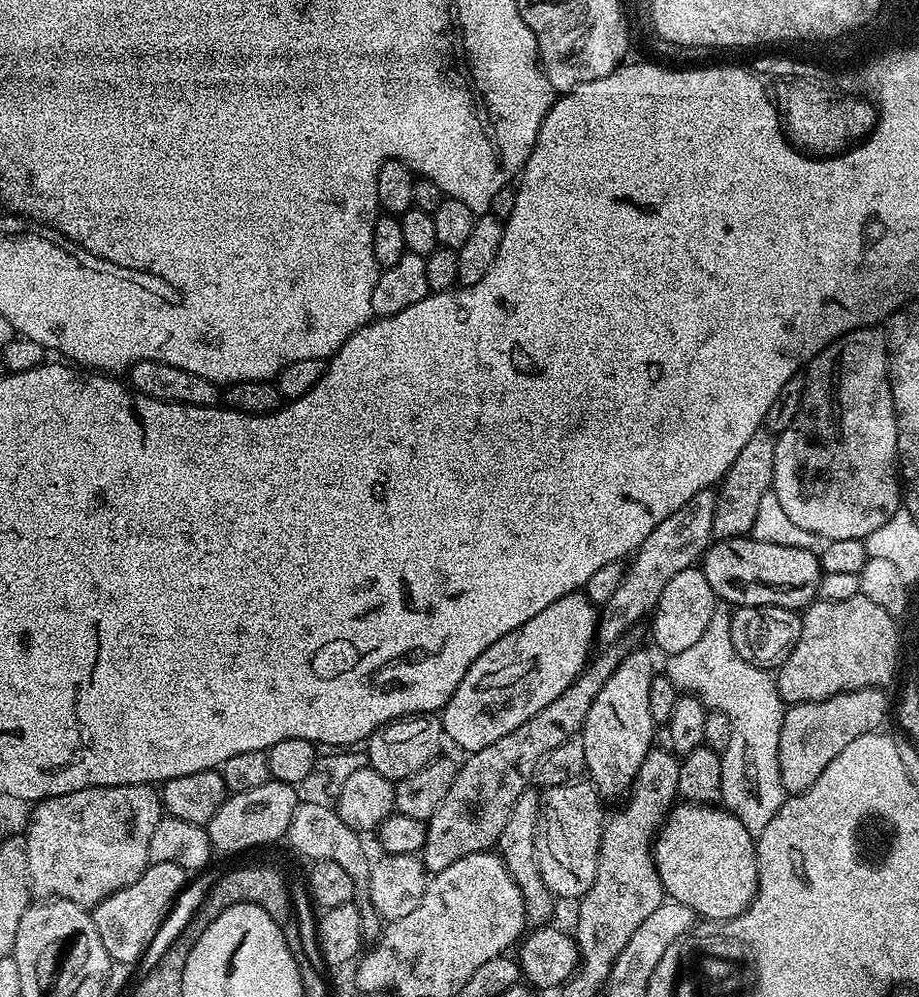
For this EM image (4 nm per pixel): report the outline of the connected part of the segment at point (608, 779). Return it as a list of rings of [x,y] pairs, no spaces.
[[[640,651],[629,652],[618,670],[610,674],[606,686],[594,698],[594,706],[590,706],[578,737],[584,746],[584,767],[587,775],[592,775],[590,783],[605,801],[627,793],[638,774],[638,766],[642,766],[646,754],[654,747],[654,725],[650,718],[650,682],[654,669],[651,658]]]

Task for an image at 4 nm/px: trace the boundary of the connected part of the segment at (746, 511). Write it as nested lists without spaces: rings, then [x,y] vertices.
[[[761,430],[751,436],[750,442],[742,446],[734,466],[718,485],[716,509],[714,510],[713,537],[730,540],[734,536],[746,536],[751,533],[758,513],[758,504],[762,496],[770,491],[774,478],[774,454],[776,453],[776,436],[767,430]]]

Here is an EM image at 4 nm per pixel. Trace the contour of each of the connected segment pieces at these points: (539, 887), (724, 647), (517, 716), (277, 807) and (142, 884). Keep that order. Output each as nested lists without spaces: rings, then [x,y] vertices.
[[[529,786],[518,794],[518,802],[510,810],[510,818],[506,818],[506,826],[502,826],[502,834],[498,845],[498,854],[504,859],[508,873],[524,895],[524,918],[529,925],[547,925],[552,920],[552,903],[554,897],[540,873],[536,857],[536,834],[540,826],[540,792]]]
[[[716,603],[714,614],[710,614],[710,626],[706,626],[702,638],[698,638],[694,646],[682,650],[682,654],[667,657],[666,675],[681,693],[697,696],[705,709],[721,712],[730,718],[734,738],[730,738],[730,746],[726,746],[720,758],[720,800],[748,832],[759,834],[766,830],[770,818],[778,814],[786,799],[778,766],[778,738],[786,705],[780,696],[775,675],[769,669],[746,662],[746,658],[734,650],[734,641],[730,639],[732,613],[729,605]]]
[[[583,591],[571,592],[558,598],[558,602],[550,602],[530,622],[522,622],[518,630],[498,638],[466,670],[466,678],[458,682],[458,690],[454,690],[450,702],[442,709],[445,737],[471,754],[490,746],[490,742],[498,742],[510,730],[518,730],[542,706],[550,706],[588,664],[588,651],[597,643],[597,619],[597,605]]]
[[[269,779],[262,786],[245,792],[233,792],[218,806],[214,818],[208,823],[208,837],[213,849],[220,852],[244,852],[247,848],[260,848],[263,844],[283,841],[288,835],[288,827],[298,807],[297,789]]]
[[[174,862],[149,863],[148,869],[134,882],[94,905],[92,921],[98,926],[98,938],[102,938],[102,946],[106,946],[106,954],[113,962],[132,964],[147,954],[187,880],[190,873],[182,866],[174,866]]]

